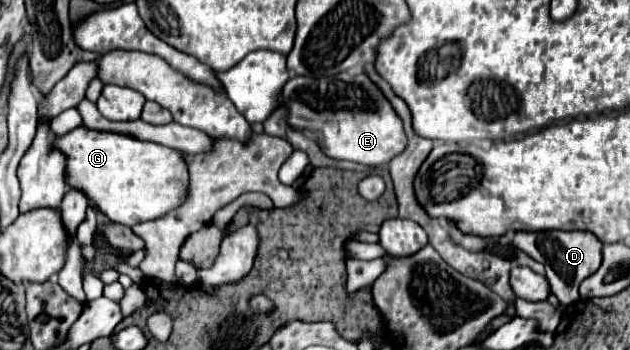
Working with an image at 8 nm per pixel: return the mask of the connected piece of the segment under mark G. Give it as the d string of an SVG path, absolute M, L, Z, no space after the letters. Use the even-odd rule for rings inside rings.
M84 125L76 127L64 137L58 137L54 147L58 147L68 157L66 175L68 175L70 185L76 189L82 189L86 197L94 203L94 207L102 209L114 223L134 227L144 221L154 221L174 211L174 207L178 207L178 201L182 203L182 199L186 199L186 189L188 189L188 179L190 179L186 157L176 149L162 147L160 143L134 139L132 135L126 135L126 133L94 131Z

